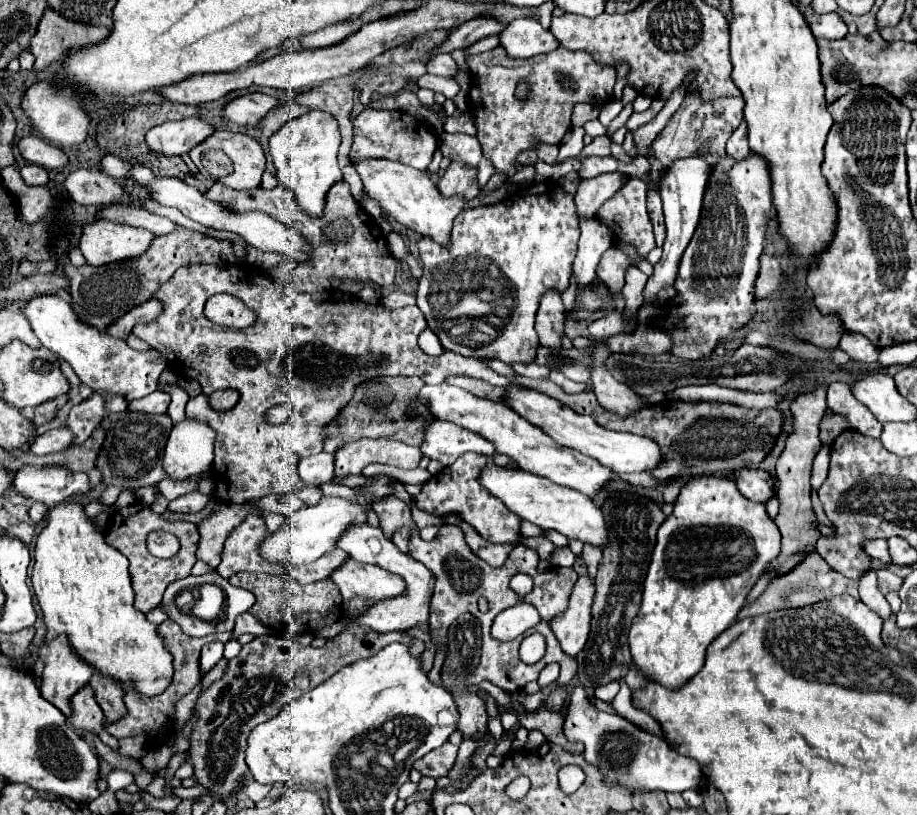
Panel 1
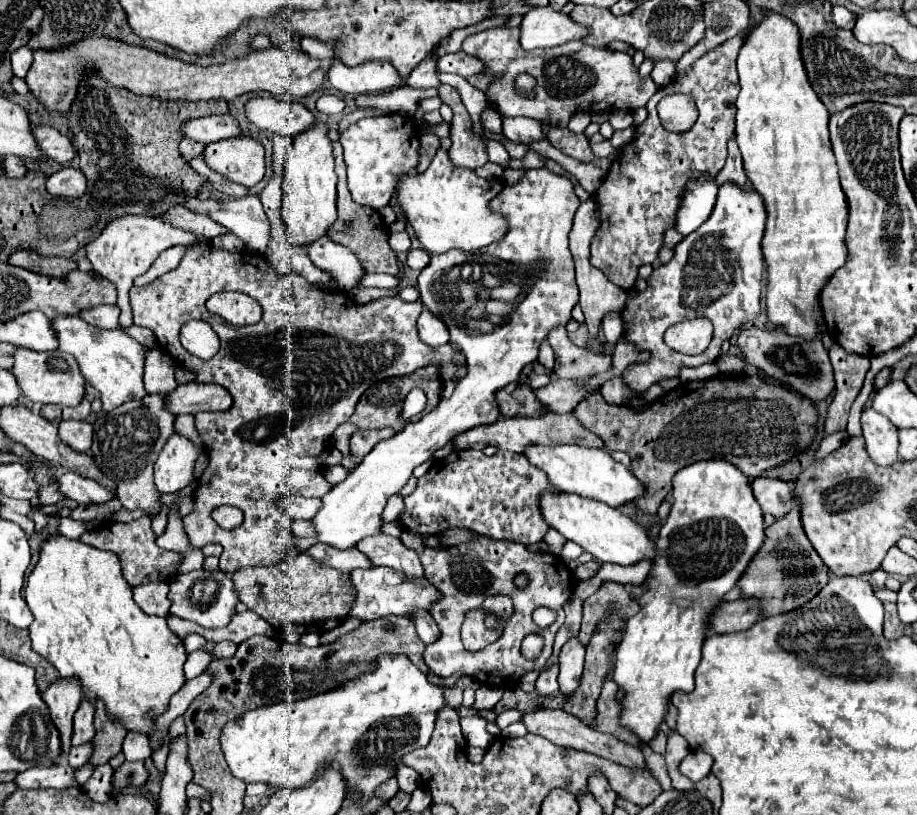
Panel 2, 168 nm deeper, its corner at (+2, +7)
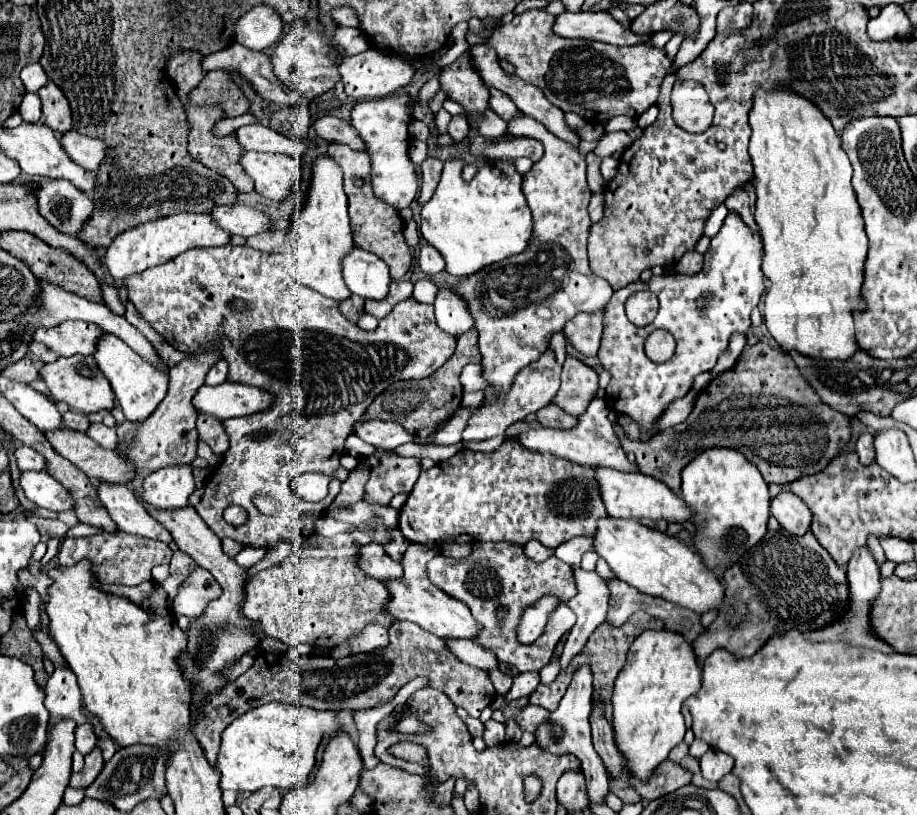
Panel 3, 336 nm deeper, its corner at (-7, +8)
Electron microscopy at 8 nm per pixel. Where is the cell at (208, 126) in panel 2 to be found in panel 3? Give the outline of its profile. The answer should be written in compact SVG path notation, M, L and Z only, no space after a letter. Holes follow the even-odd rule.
M252 123L252 125L244 125L238 127L236 131L232 131L232 135L236 137L238 145L242 149L252 149L252 151L268 151L268 153L286 153L290 157L300 159L306 153L306 145L298 139L288 139L276 131L272 131L270 127Z

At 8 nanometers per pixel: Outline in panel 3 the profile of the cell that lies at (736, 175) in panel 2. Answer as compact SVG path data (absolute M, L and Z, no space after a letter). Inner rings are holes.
M754 181L752 183L744 183L742 187L738 187L734 191L734 195L726 197L726 207L728 211L738 211L742 215L742 219L752 227L754 221L754 203L756 203L756 193L754 193Z

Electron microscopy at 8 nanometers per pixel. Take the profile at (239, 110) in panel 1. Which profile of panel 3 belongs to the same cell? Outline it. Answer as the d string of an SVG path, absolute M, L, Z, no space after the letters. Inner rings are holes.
M320 117L314 121L314 131L318 137L326 141L340 141L340 143L350 143L350 147L362 149L362 139L354 135L354 129L350 123L338 119L338 117Z

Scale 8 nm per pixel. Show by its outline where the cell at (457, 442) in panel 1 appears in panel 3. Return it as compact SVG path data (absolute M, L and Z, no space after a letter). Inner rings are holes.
M594 399L584 413L578 415L576 425L572 429L550 429L550 427L536 427L536 429L528 429L526 433L522 433L520 437L516 437L516 441L526 447L528 451L534 453L550 453L580 465L606 465L606 467L614 467L620 471L638 471L636 465L628 463L622 445L618 443L618 437L614 435L612 423L608 419L610 407L606 401L602 399Z

